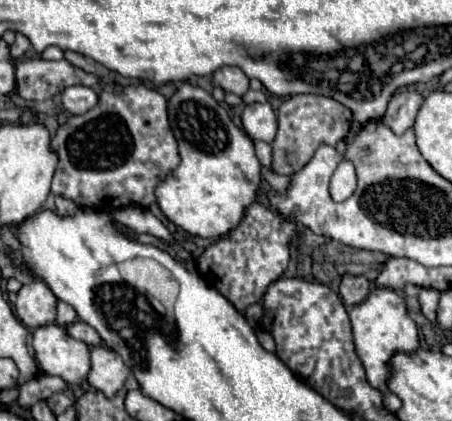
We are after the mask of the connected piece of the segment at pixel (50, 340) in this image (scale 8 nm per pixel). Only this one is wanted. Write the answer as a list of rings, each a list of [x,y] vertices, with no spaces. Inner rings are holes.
[[[58,324],[42,326],[32,336],[32,346],[40,368],[48,376],[58,376],[68,384],[82,384],[90,372],[90,348],[66,336]]]

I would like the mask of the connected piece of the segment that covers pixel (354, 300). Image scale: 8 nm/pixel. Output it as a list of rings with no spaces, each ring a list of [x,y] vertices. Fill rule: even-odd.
[[[344,276],[340,282],[340,296],[346,306],[360,304],[370,292],[370,282],[362,276]]]

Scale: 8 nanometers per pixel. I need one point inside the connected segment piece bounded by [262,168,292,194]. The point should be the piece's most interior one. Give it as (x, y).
(281, 183)

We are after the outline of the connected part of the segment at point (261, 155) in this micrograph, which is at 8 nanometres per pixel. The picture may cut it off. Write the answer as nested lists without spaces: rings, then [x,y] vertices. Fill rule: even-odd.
[[[252,140],[255,146],[256,156],[259,159],[261,165],[271,170],[272,164],[272,152],[271,145],[258,140]]]

